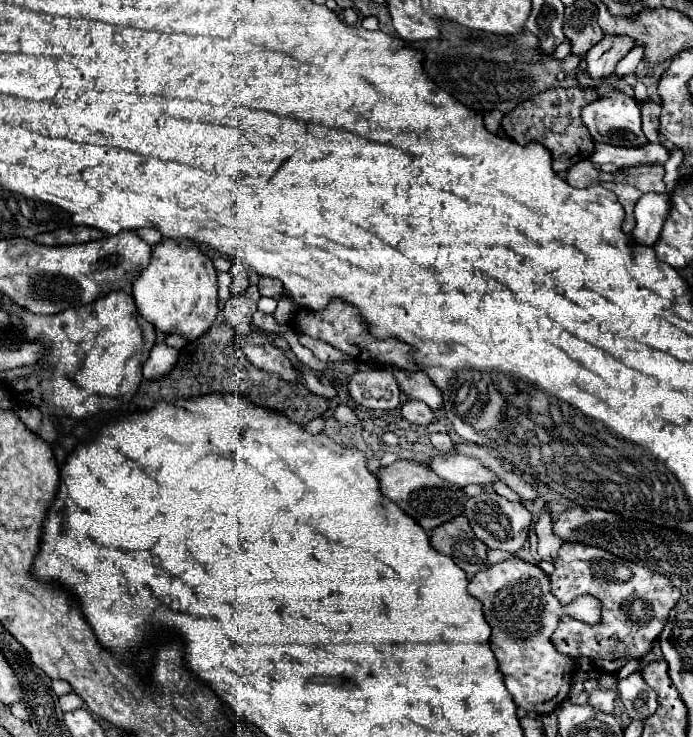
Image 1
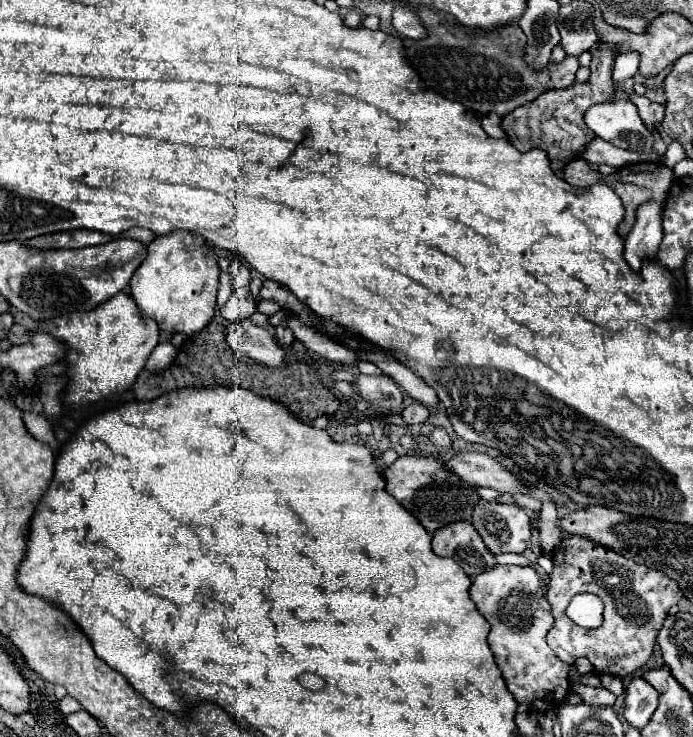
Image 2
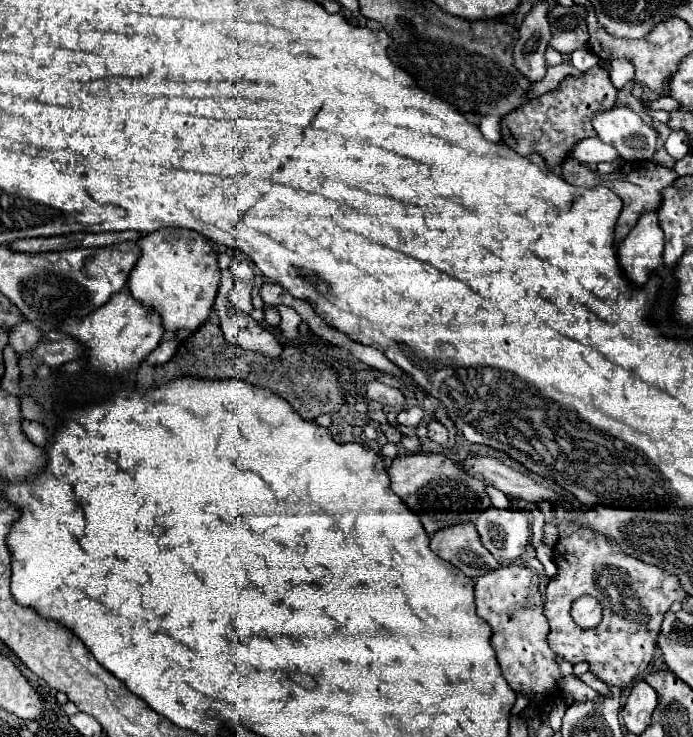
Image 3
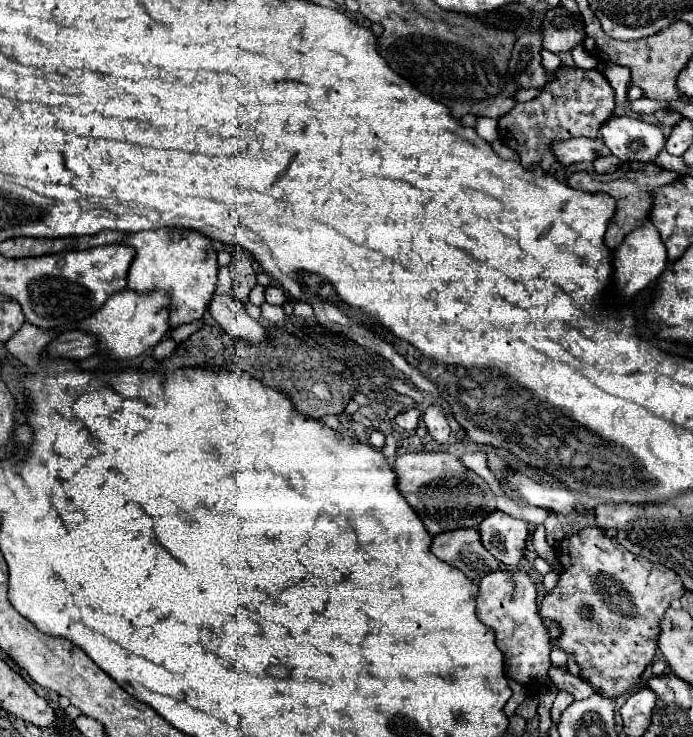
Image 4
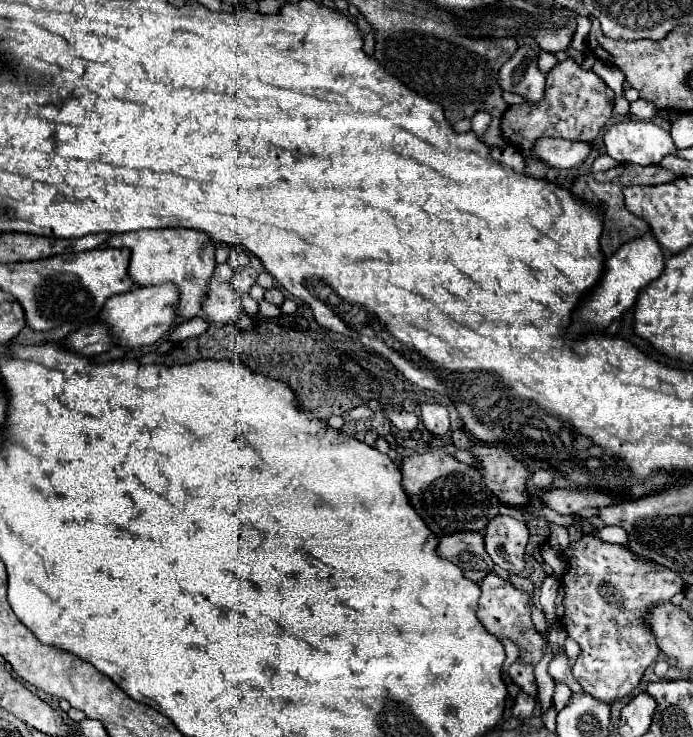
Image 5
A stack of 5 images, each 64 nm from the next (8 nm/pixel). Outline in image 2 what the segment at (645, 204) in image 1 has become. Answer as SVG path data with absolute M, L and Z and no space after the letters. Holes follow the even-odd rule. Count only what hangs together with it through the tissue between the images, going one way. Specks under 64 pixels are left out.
M646 202L636 212L636 224L624 240L624 260L636 272L640 272L644 260L656 260L658 246L662 242L662 204Z

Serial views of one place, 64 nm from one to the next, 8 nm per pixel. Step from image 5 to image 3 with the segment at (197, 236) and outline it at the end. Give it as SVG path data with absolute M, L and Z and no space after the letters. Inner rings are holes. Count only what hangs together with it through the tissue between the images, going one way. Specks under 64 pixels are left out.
M162 228L156 232L148 232L148 234L142 234L136 244L140 246L142 254L128 278L128 288L132 296L142 304L152 306L156 312L160 312L164 328L168 332L176 332L180 328L196 330L198 326L202 326L212 310L214 296L220 282L220 268L218 268L218 260L212 244L202 234L194 230L184 230L184 228Z

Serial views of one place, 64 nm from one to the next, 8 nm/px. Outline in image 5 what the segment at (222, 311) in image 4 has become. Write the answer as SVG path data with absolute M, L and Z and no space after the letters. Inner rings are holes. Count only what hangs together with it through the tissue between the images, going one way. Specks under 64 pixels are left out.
M216 264L214 274L208 282L208 292L202 300L202 314L212 322L236 322L240 328L252 330L254 322L242 312L240 298L230 286L230 276L230 264Z

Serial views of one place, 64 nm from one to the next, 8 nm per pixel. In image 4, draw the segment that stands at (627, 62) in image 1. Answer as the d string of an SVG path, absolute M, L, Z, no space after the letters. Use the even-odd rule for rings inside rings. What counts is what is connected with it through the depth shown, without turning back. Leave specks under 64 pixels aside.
M612 64L600 66L598 70L608 78L610 86L614 88L614 92L616 92L616 104L618 104L618 106L626 104L626 102L628 102L626 90L628 90L628 84L630 84L628 70L624 70L624 66L612 66Z

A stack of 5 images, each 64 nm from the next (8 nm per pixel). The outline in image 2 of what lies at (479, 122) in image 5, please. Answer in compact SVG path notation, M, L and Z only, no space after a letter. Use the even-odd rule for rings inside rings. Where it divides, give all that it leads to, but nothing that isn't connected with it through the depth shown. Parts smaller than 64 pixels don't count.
M488 114L482 118L482 128L490 138L504 138L504 130L500 126L500 116L498 114Z

